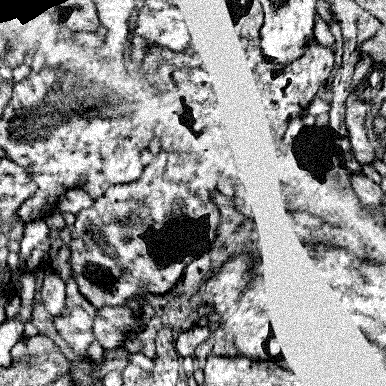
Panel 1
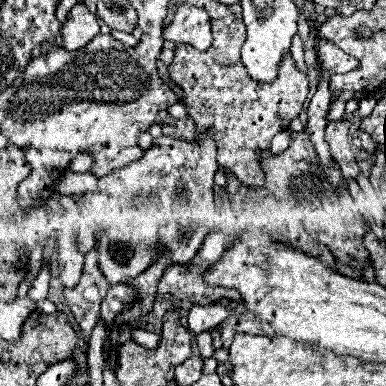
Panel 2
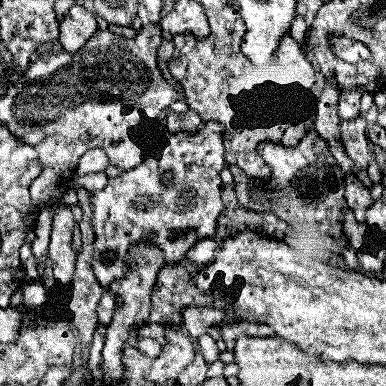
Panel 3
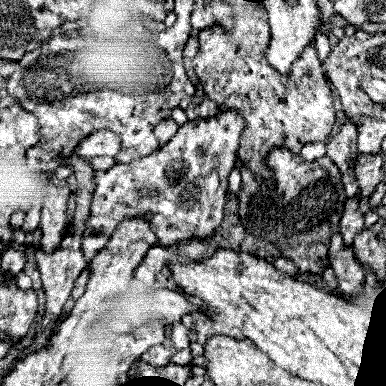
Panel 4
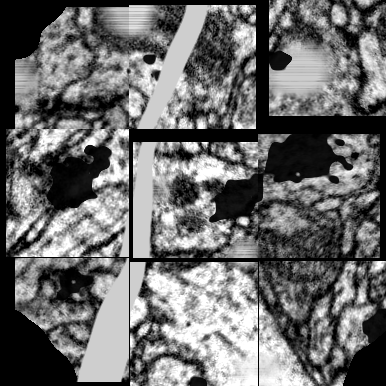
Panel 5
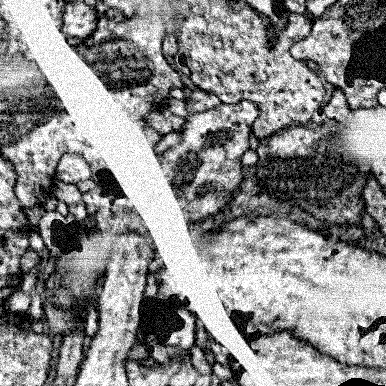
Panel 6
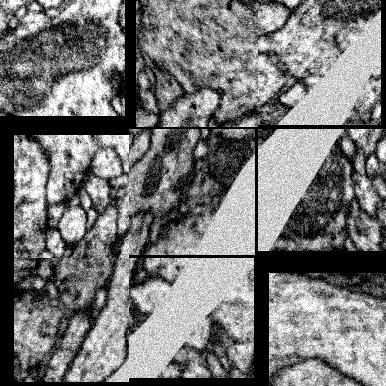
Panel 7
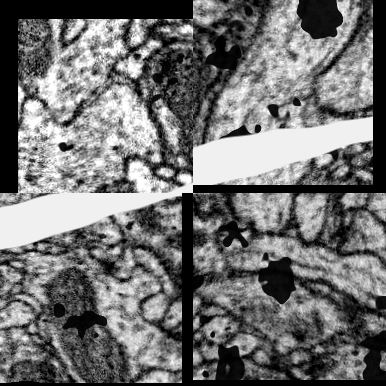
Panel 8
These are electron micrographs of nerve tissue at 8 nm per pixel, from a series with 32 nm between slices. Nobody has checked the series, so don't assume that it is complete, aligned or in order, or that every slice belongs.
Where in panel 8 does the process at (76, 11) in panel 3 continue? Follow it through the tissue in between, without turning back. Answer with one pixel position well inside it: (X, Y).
(18, 313)

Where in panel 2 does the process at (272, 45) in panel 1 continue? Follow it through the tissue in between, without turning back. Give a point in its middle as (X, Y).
(272, 22)

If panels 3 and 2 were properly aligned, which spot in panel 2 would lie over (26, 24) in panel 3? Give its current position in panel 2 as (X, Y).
(28, 18)

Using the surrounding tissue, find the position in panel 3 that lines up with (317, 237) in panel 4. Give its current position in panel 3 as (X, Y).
(326, 212)

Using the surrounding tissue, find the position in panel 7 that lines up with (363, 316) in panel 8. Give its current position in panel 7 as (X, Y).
(77, 334)

